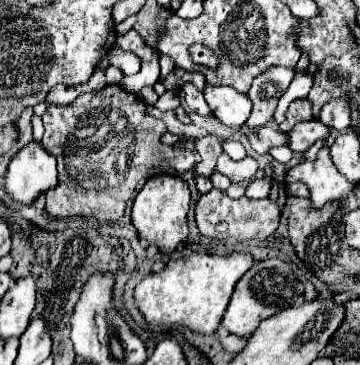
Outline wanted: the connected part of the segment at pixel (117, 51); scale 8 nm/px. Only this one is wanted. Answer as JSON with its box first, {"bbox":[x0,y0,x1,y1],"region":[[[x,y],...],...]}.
{"bbox":[110,47,141,75],"region":[[[112,47],[110,53],[111,65],[120,67],[124,75],[133,75],[140,70],[141,62],[133,53],[125,52],[118,47]]]}

